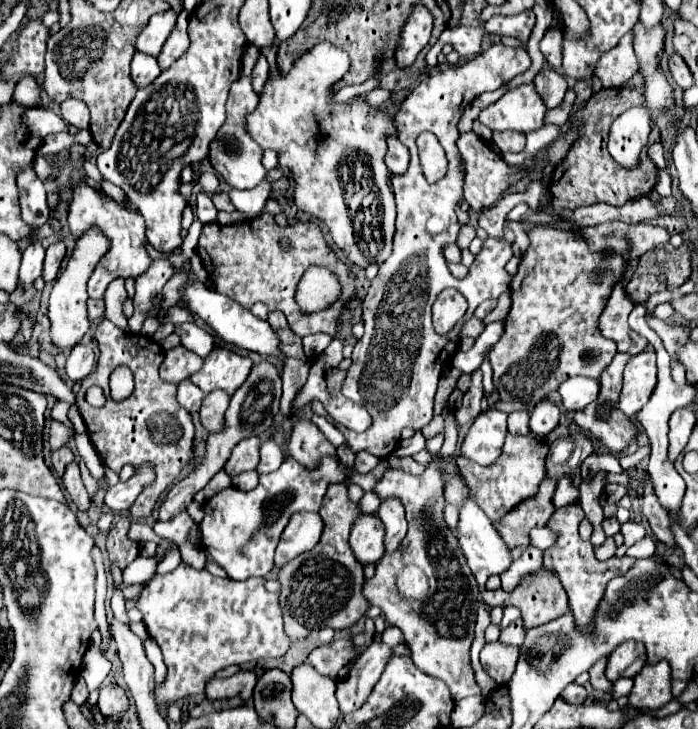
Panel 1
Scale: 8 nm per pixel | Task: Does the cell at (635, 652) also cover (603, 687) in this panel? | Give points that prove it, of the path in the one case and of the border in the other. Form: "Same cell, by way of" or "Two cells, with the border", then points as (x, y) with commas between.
Two cells, with the border (608, 656), (606, 677), (610, 681), (614, 682)

